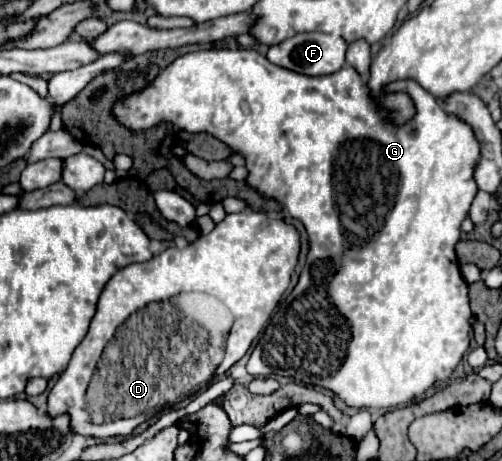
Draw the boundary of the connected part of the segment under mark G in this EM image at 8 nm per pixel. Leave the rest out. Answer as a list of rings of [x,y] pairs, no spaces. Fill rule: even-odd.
[[[223,48],[223,50],[197,50],[179,56],[141,94],[133,94],[113,106],[115,118],[131,130],[145,130],[159,122],[173,122],[177,128],[185,132],[209,132],[217,136],[235,154],[241,154],[245,158],[245,168],[249,172],[245,178],[247,186],[267,198],[277,200],[293,218],[303,222],[309,236],[307,262],[303,266],[297,286],[287,296],[285,306],[279,306],[269,326],[265,328],[263,336],[269,340],[259,340],[257,346],[253,348],[247,362],[247,372],[251,376],[271,376],[271,374],[291,376],[305,384],[329,388],[337,396],[341,396],[347,406],[353,408],[391,408],[399,404],[409,404],[411,398],[421,396],[437,380],[449,378],[469,348],[469,330],[473,320],[473,314],[469,310],[467,284],[459,272],[459,264],[455,256],[455,244],[459,242],[461,236],[461,222],[469,216],[471,202],[479,192],[473,174],[481,160],[481,144],[473,128],[465,120],[461,120],[451,112],[445,112],[439,100],[431,92],[421,88],[415,80],[407,78],[383,86],[383,94],[391,94],[391,92],[405,92],[413,100],[415,114],[409,122],[395,124],[391,120],[391,112],[375,100],[367,82],[353,66],[343,66],[339,72],[329,76],[305,76],[299,72],[289,72],[287,68],[281,68],[277,64],[271,64],[263,54],[259,54],[253,48],[237,48],[237,50]]]

